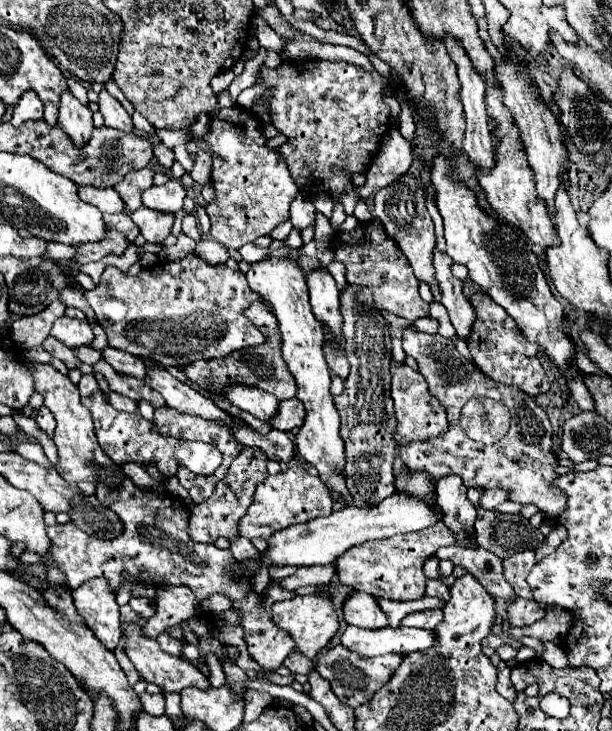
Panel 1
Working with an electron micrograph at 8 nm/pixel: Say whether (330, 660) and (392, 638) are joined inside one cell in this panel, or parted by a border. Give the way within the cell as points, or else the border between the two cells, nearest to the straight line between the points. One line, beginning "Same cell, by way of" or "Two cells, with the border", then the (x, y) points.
Two cells, with the border (341, 644), (343, 645), (343, 647), (349, 649), (349, 651), (360, 653), (363, 657), (376, 657), (386, 655), (389, 653), (400, 653), (404, 656)

